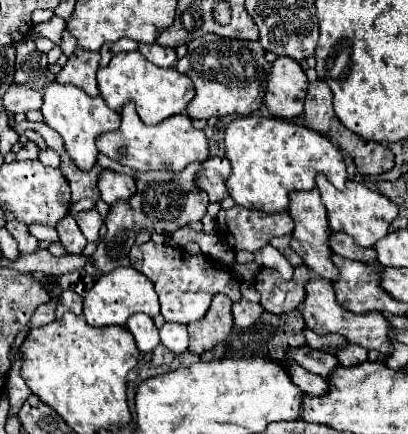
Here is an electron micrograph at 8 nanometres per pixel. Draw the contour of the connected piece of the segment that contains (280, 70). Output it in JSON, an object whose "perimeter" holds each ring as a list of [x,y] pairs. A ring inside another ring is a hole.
{"perimeter":[[[277,56],[271,64],[267,92],[263,104],[275,118],[295,118],[303,112],[303,96],[307,90],[307,76],[299,62],[287,56]]]}

